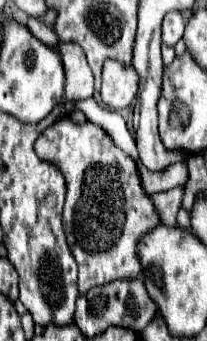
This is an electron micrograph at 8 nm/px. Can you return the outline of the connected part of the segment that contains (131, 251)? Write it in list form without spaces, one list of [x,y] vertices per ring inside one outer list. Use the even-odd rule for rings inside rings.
[[[69,116],[61,118],[57,124],[49,126],[35,142],[35,152],[41,160],[53,162],[67,182],[67,204],[63,210],[63,228],[73,252],[73,258],[79,266],[79,294],[87,294],[93,286],[109,284],[113,280],[135,280],[139,278],[141,266],[137,260],[137,242],[143,234],[159,224],[159,216],[141,188],[137,164],[115,146],[109,134],[105,134],[93,122],[75,124]]]

